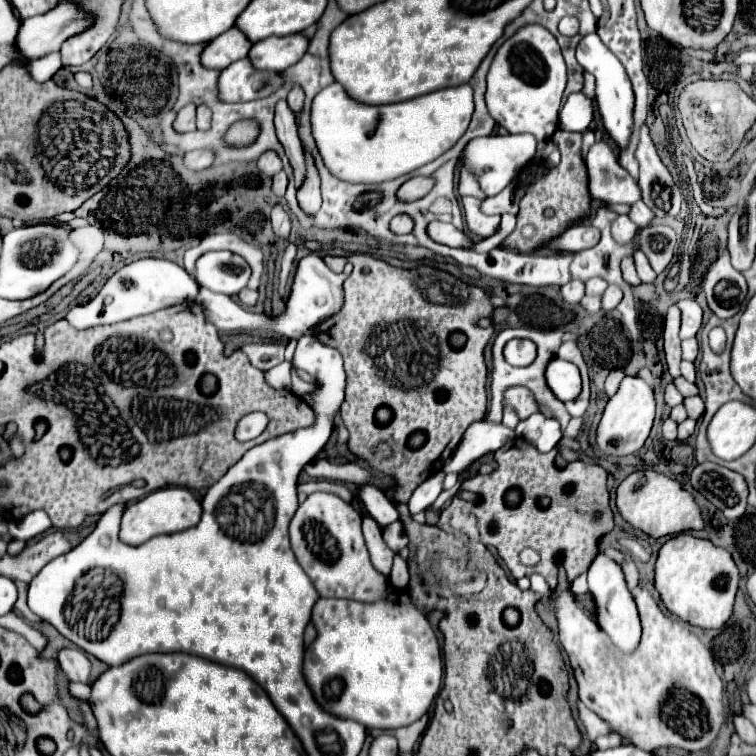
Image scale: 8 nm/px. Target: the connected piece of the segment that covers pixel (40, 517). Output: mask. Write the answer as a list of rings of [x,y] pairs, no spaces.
[[[32,511],[26,517],[22,517],[20,521],[8,521],[8,531],[12,539],[22,539],[22,541],[30,541],[50,527],[52,523],[44,511]]]

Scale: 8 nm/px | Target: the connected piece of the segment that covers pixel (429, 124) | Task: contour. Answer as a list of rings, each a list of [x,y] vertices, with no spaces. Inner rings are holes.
[[[332,83],[312,103],[312,133],[332,175],[348,183],[382,183],[446,153],[468,129],[472,113],[470,85],[440,89],[402,103],[366,105],[352,99],[340,83]]]

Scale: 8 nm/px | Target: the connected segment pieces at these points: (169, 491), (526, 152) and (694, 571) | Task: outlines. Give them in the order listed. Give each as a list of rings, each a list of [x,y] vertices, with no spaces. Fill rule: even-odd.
[[[164,487],[126,507],[124,517],[122,517],[122,527],[120,527],[120,539],[128,545],[142,545],[156,535],[178,533],[178,531],[190,529],[192,525],[200,521],[200,515],[202,515],[202,505],[192,495],[192,491],[184,487]]]
[[[530,133],[504,135],[504,137],[502,135],[480,137],[480,139],[472,139],[472,143],[468,143],[468,147],[462,153],[462,161],[478,175],[482,191],[488,197],[492,197],[492,195],[498,195],[500,189],[504,189],[512,181],[514,173],[534,157],[536,143],[538,143],[536,137]]]
[[[680,533],[666,541],[656,559],[654,585],[668,611],[700,629],[722,629],[732,617],[740,573],[732,555],[708,539]]]

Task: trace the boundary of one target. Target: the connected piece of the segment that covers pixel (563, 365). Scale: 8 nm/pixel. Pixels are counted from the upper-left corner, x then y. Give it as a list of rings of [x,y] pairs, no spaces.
[[[552,359],[546,369],[546,381],[548,381],[548,387],[552,389],[552,393],[564,403],[574,401],[582,391],[580,371],[570,361]]]

